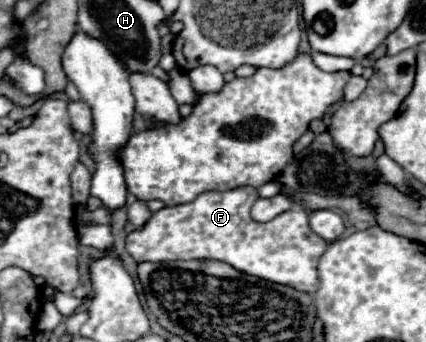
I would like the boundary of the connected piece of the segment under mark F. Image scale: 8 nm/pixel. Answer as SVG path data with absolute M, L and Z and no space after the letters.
M244 186L228 192L204 192L192 202L168 206L152 214L146 226L128 234L126 250L136 262L212 258L262 280L314 294L320 286L316 264L326 250L326 242L312 232L308 212L290 208L266 224L254 222L250 208L256 198L256 188Z

